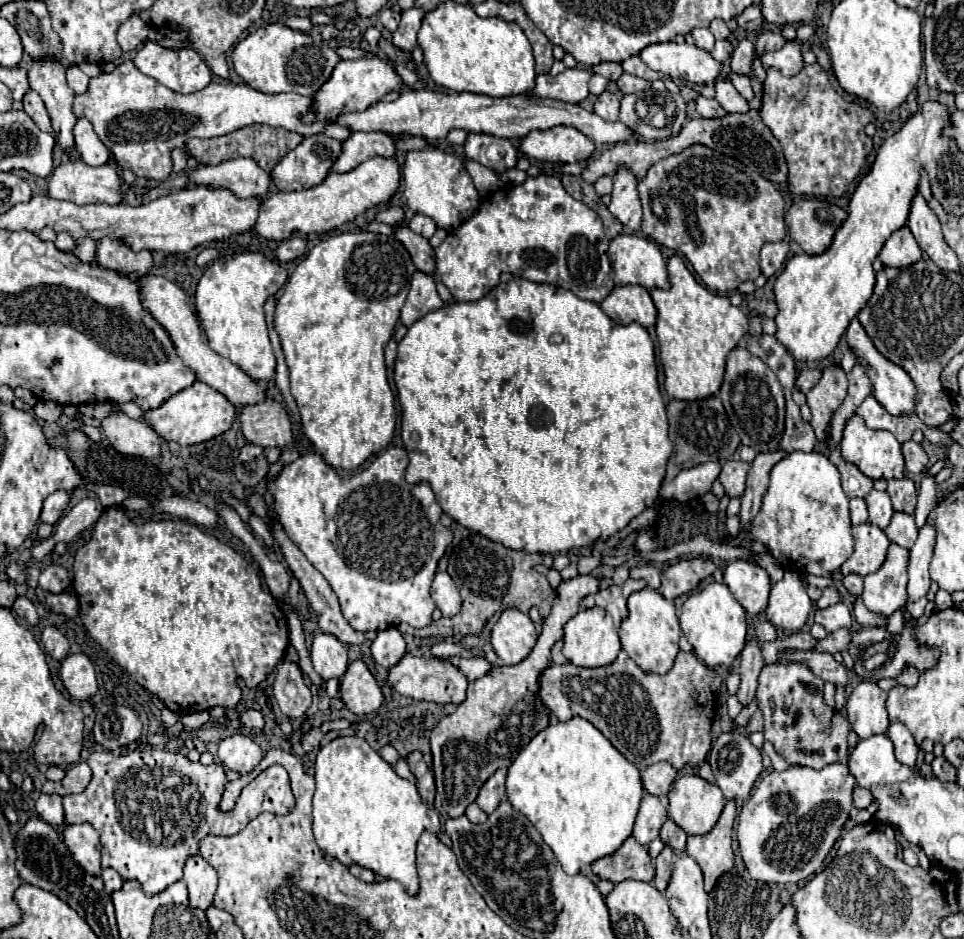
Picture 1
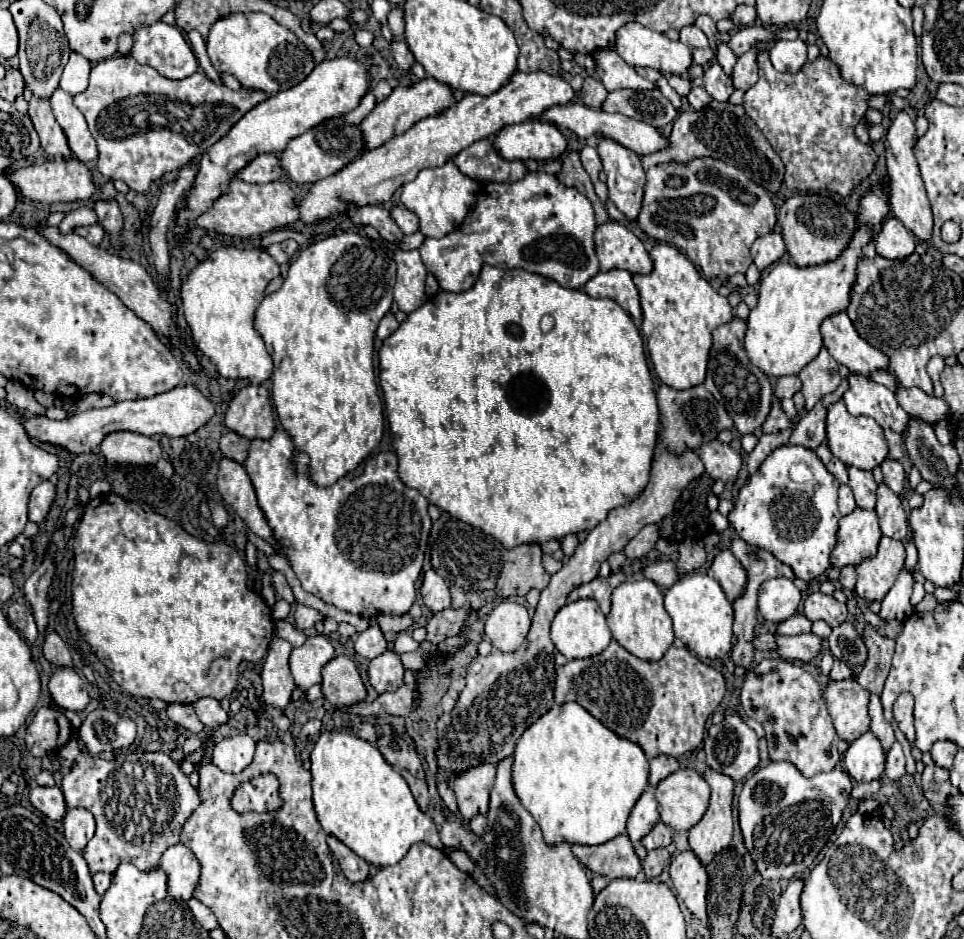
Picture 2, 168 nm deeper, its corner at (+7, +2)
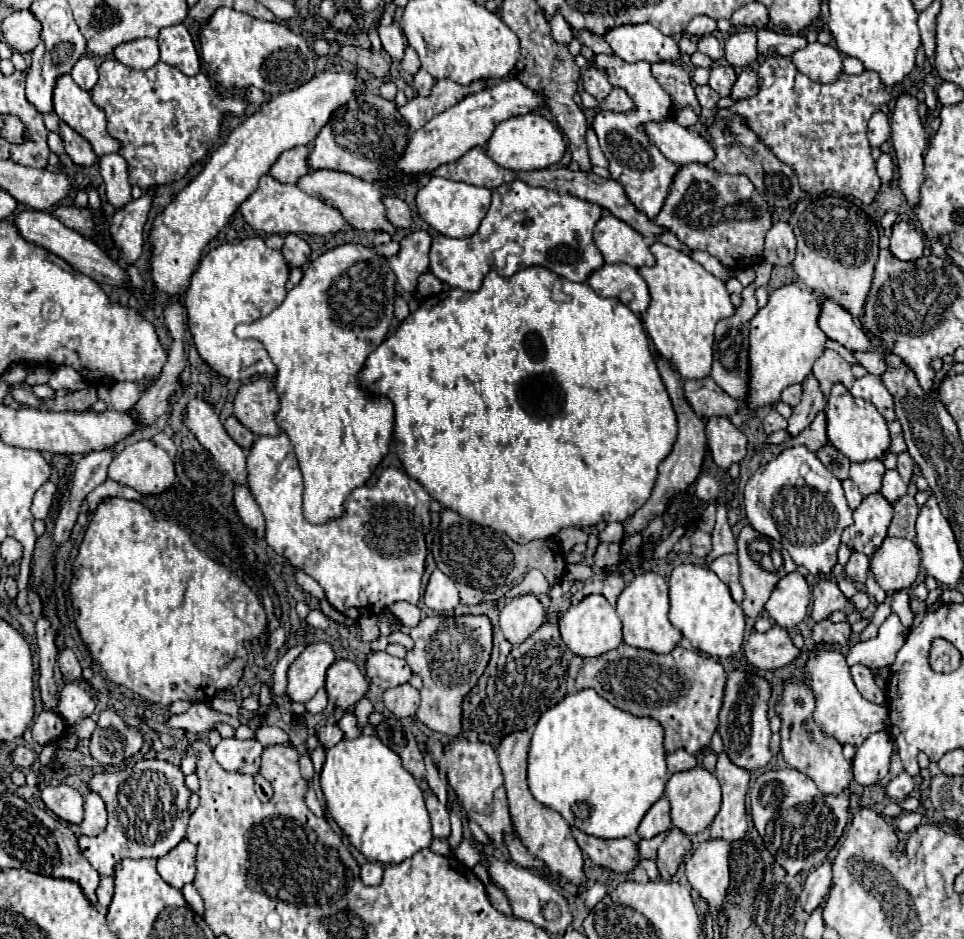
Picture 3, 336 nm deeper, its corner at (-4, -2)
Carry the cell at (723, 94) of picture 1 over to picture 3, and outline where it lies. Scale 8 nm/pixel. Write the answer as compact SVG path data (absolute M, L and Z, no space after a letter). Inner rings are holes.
M714 65L710 69L710 87L720 95L728 97L732 91L732 85L736 83L736 73L730 65Z

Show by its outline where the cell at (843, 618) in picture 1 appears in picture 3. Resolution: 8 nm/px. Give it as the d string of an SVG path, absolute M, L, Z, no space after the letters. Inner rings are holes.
M822 577L814 589L814 607L812 607L812 619L814 621L822 621L828 615L832 615L834 611L844 611L844 613L852 613L854 605L850 603L850 599L844 597L844 593L838 589L836 581Z

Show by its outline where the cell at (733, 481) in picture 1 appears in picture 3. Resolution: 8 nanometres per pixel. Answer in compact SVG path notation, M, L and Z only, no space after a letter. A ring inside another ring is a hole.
M728 417L706 419L706 437L714 463L718 467L728 469L732 463L744 459L748 443L746 435L734 427Z

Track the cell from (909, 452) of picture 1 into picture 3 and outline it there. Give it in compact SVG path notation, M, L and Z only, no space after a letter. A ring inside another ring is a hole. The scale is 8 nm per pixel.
M892 421L892 423L888 423L888 429L890 429L890 451L896 453L896 455L906 451L906 443L904 443L904 437L902 437L900 423Z

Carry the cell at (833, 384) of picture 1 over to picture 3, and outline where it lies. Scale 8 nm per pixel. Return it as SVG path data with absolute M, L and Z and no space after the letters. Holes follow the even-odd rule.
M826 349L814 363L812 373L820 381L822 393L828 395L834 383L844 383L848 389L854 383L854 375L850 371L850 365L832 349Z

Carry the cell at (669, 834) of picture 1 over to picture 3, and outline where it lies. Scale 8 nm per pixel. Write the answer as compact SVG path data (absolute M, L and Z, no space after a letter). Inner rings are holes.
M660 833L660 835L652 837L652 839L638 839L638 841L636 841L638 859L640 859L640 861L642 861L642 859L654 859L654 861L656 861L656 851L658 851L660 843L664 841L664 837L666 837L666 833Z

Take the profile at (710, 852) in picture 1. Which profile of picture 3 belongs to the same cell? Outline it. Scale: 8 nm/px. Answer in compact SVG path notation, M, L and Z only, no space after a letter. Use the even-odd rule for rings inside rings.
M720 753L714 775L722 787L722 807L710 825L710 837L734 843L744 837L748 827L746 789L750 783L750 771L736 767L728 755Z

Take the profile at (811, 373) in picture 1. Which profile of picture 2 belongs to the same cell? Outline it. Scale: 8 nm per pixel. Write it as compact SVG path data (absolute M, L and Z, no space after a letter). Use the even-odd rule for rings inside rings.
M787 375L787 377L779 377L779 381L775 385L775 395L779 399L793 397L799 389L801 389L801 379L797 375Z

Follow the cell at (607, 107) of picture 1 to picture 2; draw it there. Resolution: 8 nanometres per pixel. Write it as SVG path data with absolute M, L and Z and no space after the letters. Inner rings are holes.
M585 77L583 81L583 89L579 93L581 101L587 105L587 107L593 107L593 109L601 109L603 101L607 99L607 91L603 87L603 83L595 77Z

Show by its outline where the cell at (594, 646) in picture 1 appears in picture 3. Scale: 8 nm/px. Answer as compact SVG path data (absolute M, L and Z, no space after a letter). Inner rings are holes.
M588 595L580 603L570 605L560 617L560 635L566 647L580 657L598 657L622 643L622 623L616 609L604 599L604 595Z

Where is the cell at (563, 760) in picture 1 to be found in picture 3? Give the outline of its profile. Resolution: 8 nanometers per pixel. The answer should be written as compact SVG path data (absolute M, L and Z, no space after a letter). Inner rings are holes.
M592 689L568 693L560 703L556 703L556 707L552 707L552 711L544 711L534 727L528 753L530 791L540 803L552 807L570 825L588 835L602 839L634 837L648 807L664 795L664 785L668 781L666 775L664 729L660 723L656 723L656 719L628 715L626 711L612 707L612 703L596 695Z

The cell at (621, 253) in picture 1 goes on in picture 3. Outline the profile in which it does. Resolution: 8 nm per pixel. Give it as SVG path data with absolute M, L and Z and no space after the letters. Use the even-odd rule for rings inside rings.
M604 215L596 223L594 241L606 263L628 263L638 269L656 261L644 237L614 215Z

